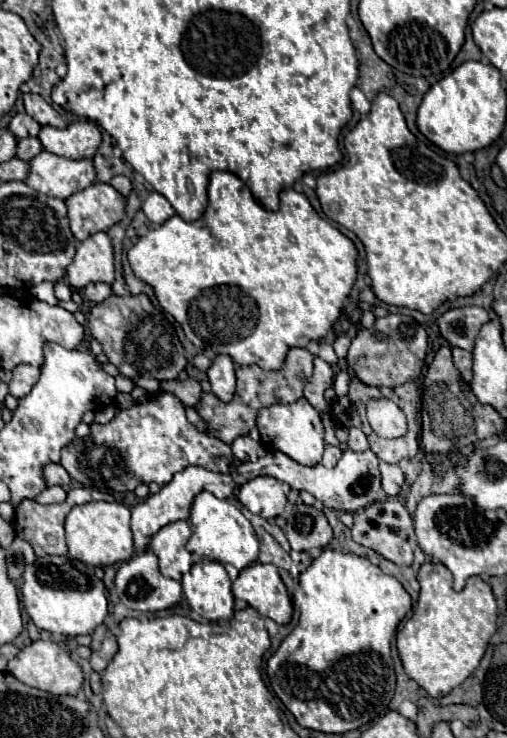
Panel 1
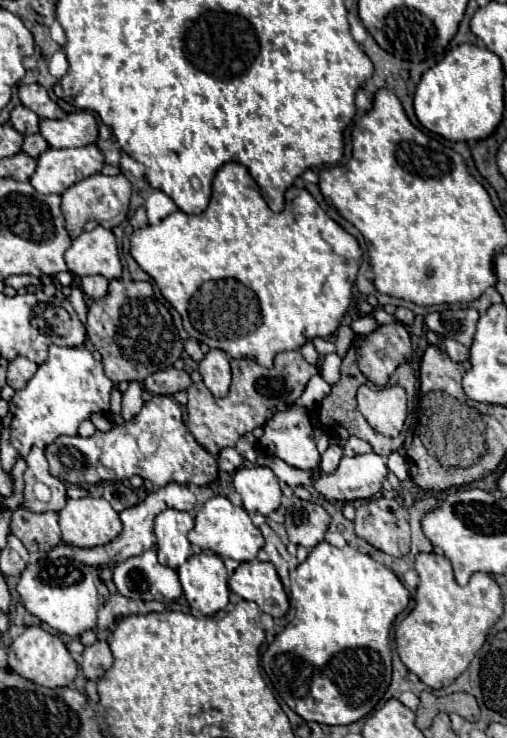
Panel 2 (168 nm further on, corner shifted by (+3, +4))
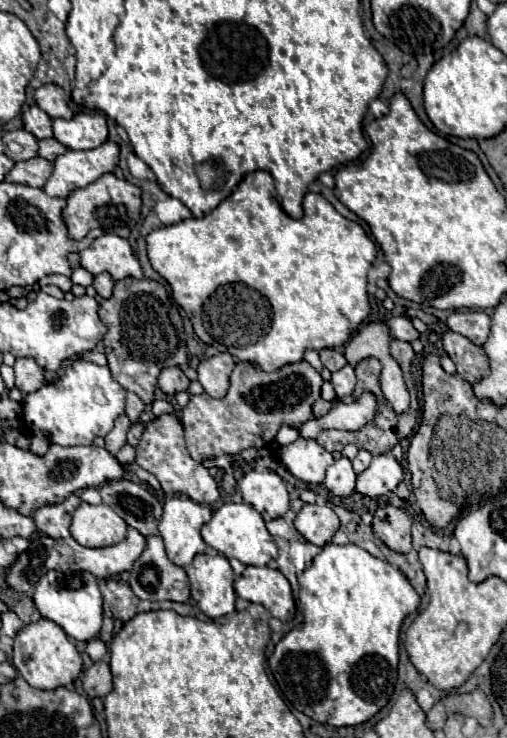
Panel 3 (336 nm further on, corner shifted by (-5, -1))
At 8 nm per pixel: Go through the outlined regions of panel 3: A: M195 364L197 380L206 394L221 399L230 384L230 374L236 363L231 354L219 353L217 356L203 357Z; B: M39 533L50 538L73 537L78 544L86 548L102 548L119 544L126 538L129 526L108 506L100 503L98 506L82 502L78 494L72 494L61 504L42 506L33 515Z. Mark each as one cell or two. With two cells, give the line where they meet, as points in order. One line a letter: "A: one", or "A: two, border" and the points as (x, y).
A: one
B: two, border (82, 502), (71, 516), (68, 528), (71, 536)

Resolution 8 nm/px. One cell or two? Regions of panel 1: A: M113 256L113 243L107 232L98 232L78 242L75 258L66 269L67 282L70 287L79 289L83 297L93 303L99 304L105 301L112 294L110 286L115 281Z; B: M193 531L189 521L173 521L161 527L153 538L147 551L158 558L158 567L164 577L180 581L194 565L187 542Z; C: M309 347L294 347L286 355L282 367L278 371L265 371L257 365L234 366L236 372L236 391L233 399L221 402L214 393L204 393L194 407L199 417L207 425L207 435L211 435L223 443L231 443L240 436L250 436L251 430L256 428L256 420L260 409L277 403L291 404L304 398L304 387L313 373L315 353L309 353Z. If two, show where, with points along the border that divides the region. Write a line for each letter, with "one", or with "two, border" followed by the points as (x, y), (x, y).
A: two, border (110, 285), (100, 281), (89, 282), (81, 291)
B: one
C: one

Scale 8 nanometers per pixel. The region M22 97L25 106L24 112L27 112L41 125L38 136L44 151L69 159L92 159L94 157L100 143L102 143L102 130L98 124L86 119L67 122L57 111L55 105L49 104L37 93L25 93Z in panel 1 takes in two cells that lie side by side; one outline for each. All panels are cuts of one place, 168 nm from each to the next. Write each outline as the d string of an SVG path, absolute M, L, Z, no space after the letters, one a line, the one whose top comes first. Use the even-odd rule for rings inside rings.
M25 93L22 97L25 106L24 112L27 112L41 126L49 125L57 127L57 129L65 129L67 124L69 124L57 111L55 105L49 104L41 95L37 95L37 93Z
M86 119L72 121L65 129L41 126L38 136L44 151L69 159L92 159L102 143L100 126Z

